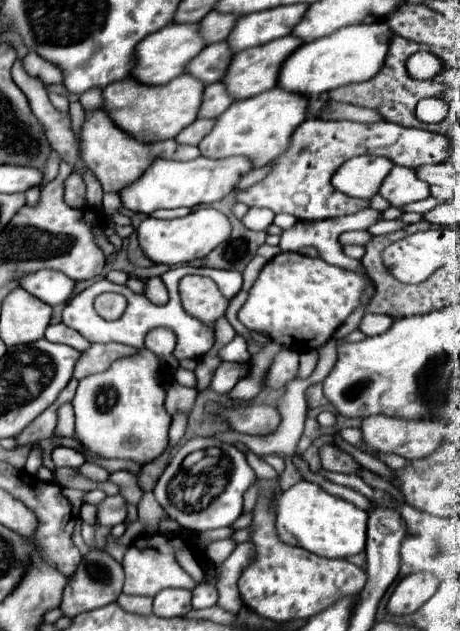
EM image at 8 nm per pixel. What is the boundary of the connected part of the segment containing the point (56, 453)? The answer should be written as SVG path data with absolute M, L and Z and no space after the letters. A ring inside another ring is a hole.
M64 446L56 447L51 453L51 458L56 467L81 466L85 462L85 458L79 452Z

